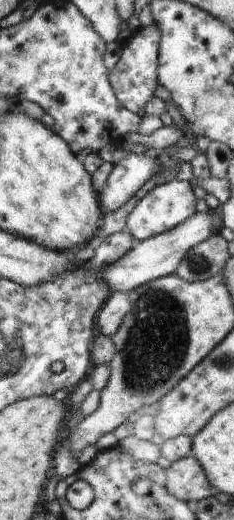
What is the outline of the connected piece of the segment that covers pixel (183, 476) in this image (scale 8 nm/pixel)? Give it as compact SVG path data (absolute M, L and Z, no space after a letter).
M193 455L172 462L165 475L166 491L182 501L198 502L212 495L212 485Z

